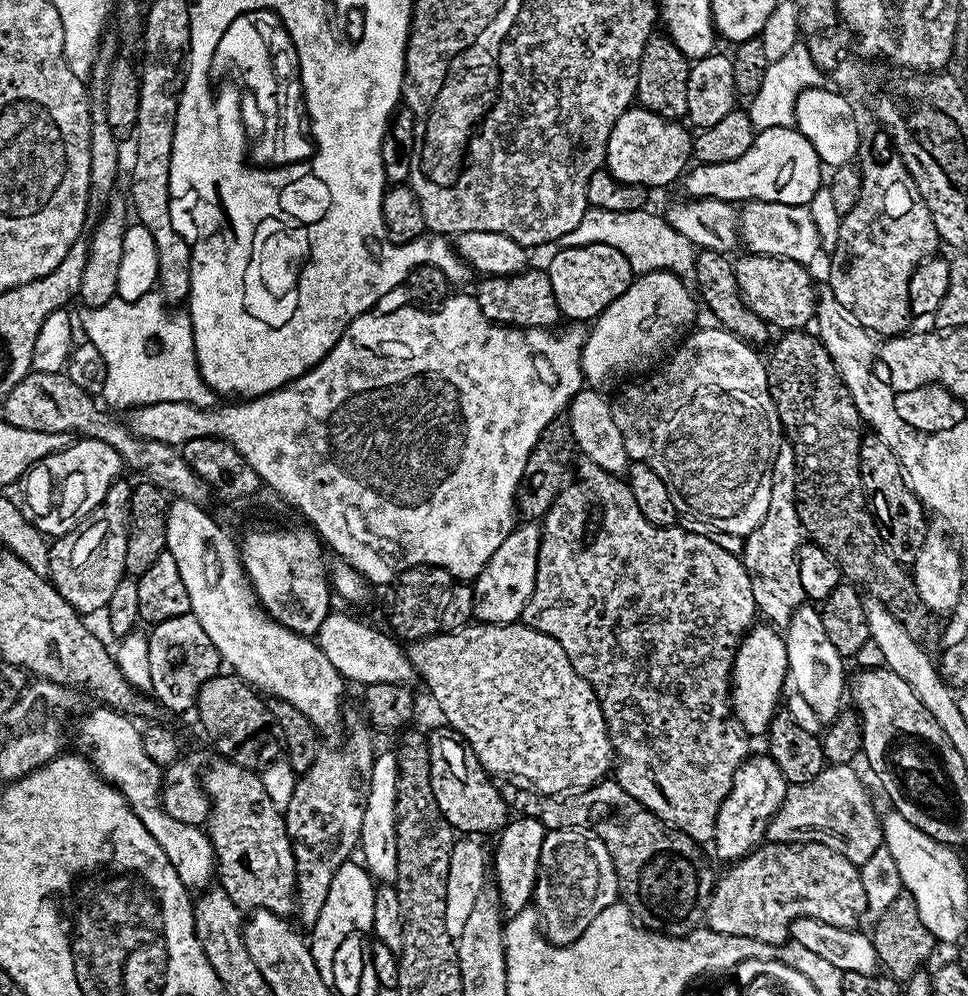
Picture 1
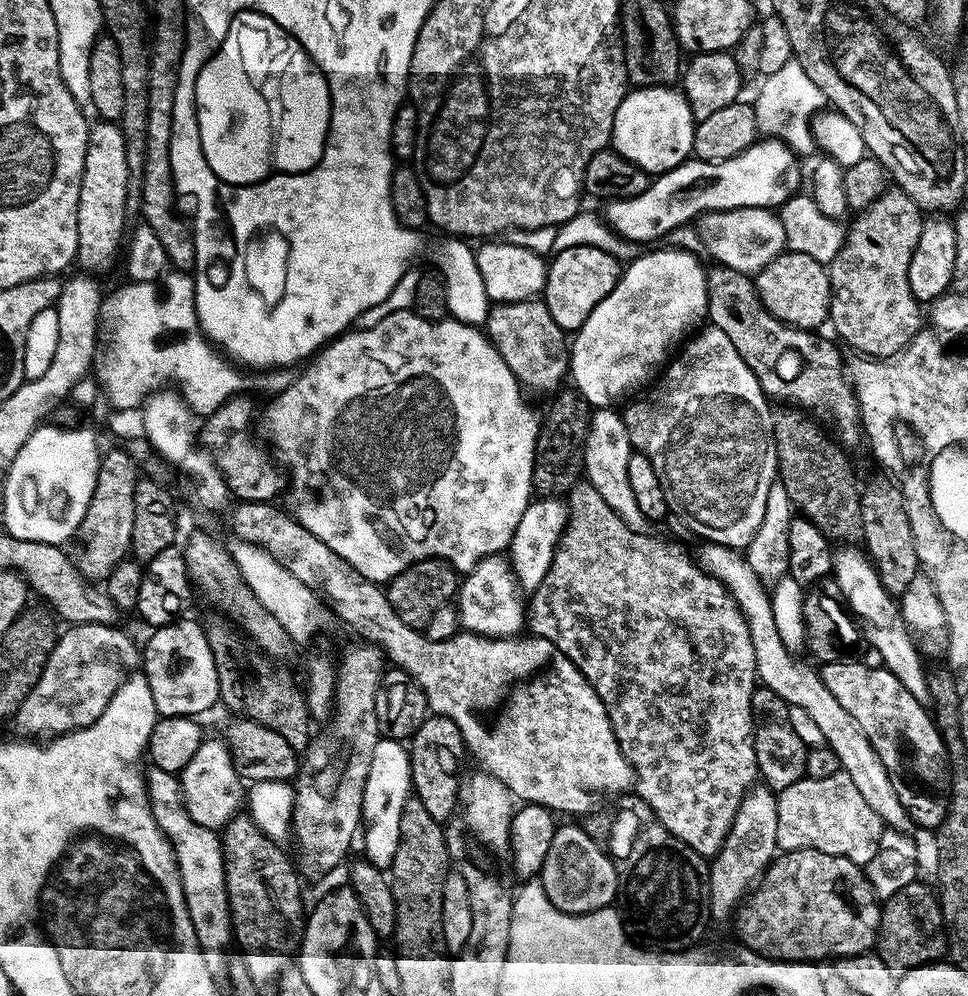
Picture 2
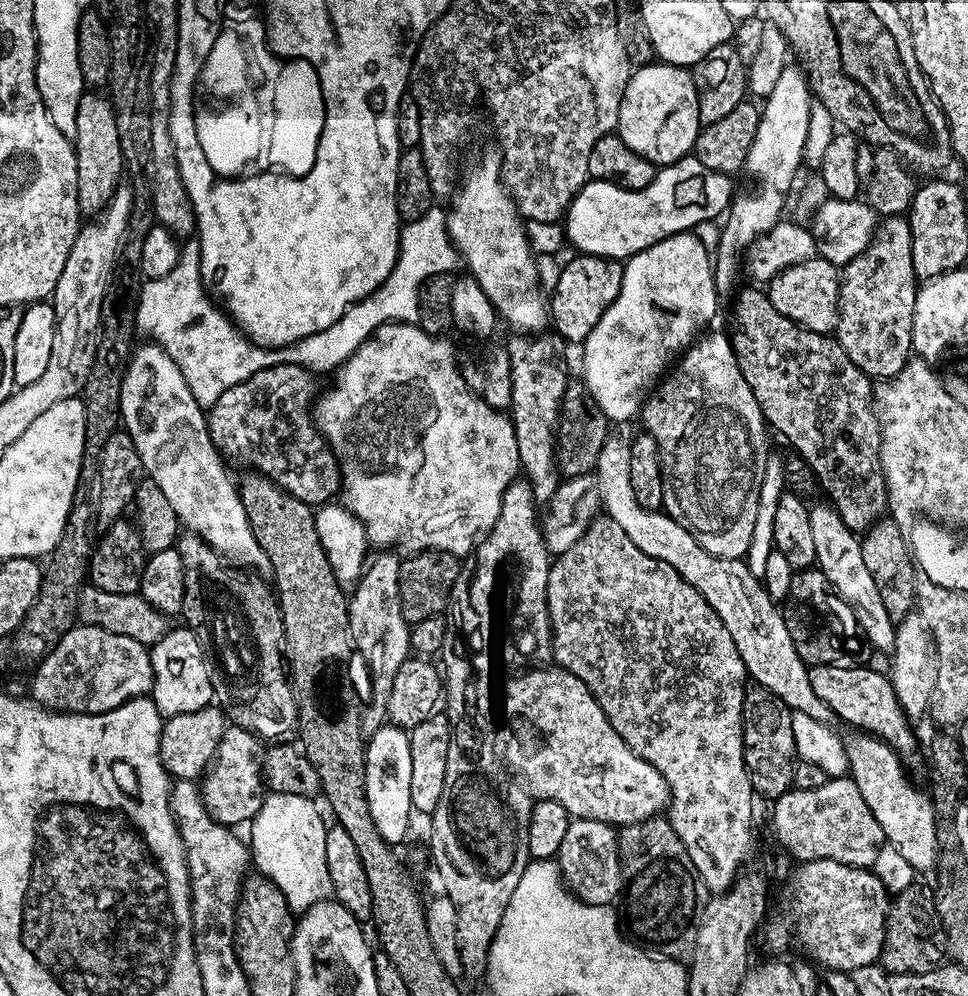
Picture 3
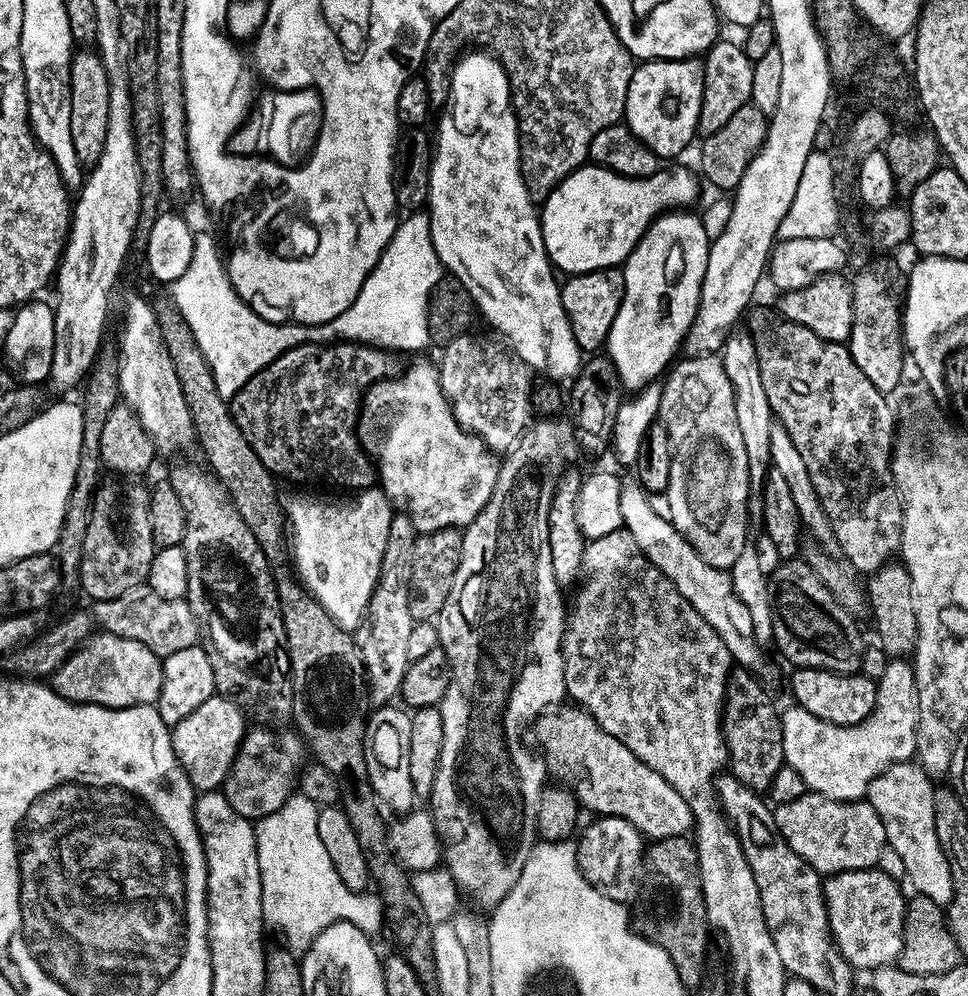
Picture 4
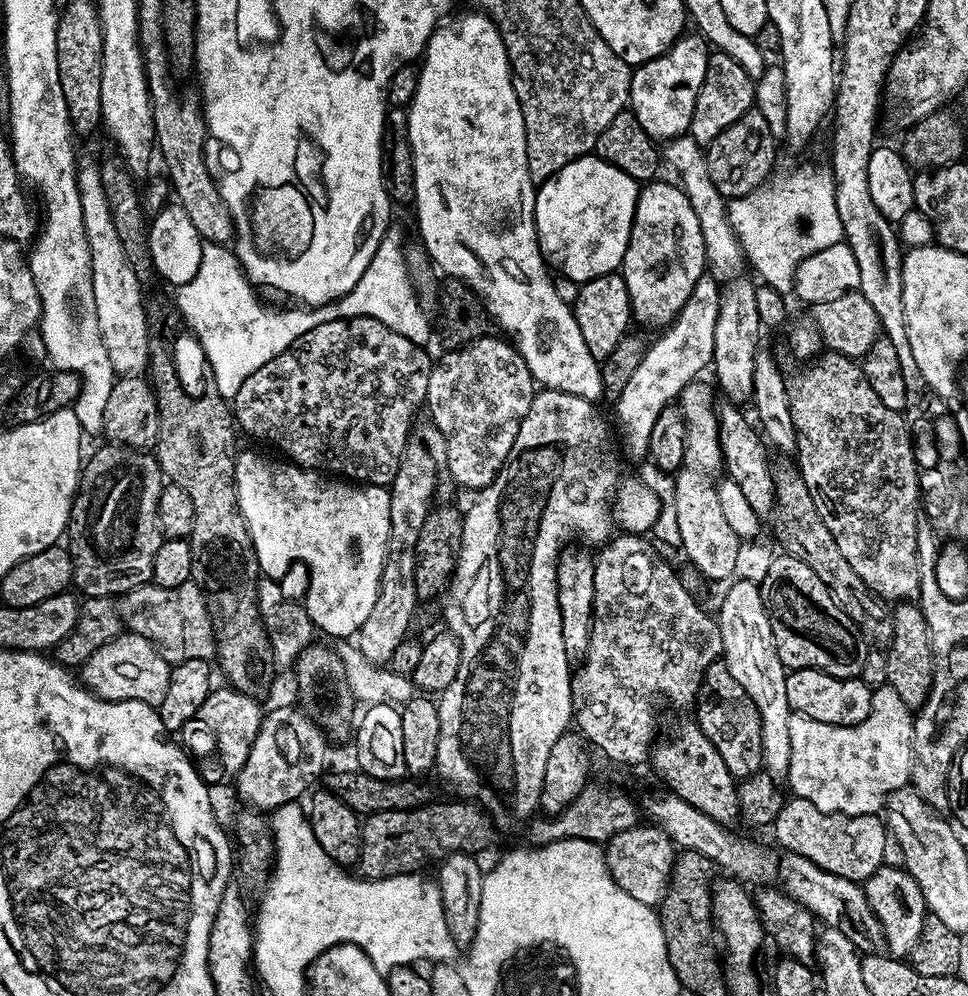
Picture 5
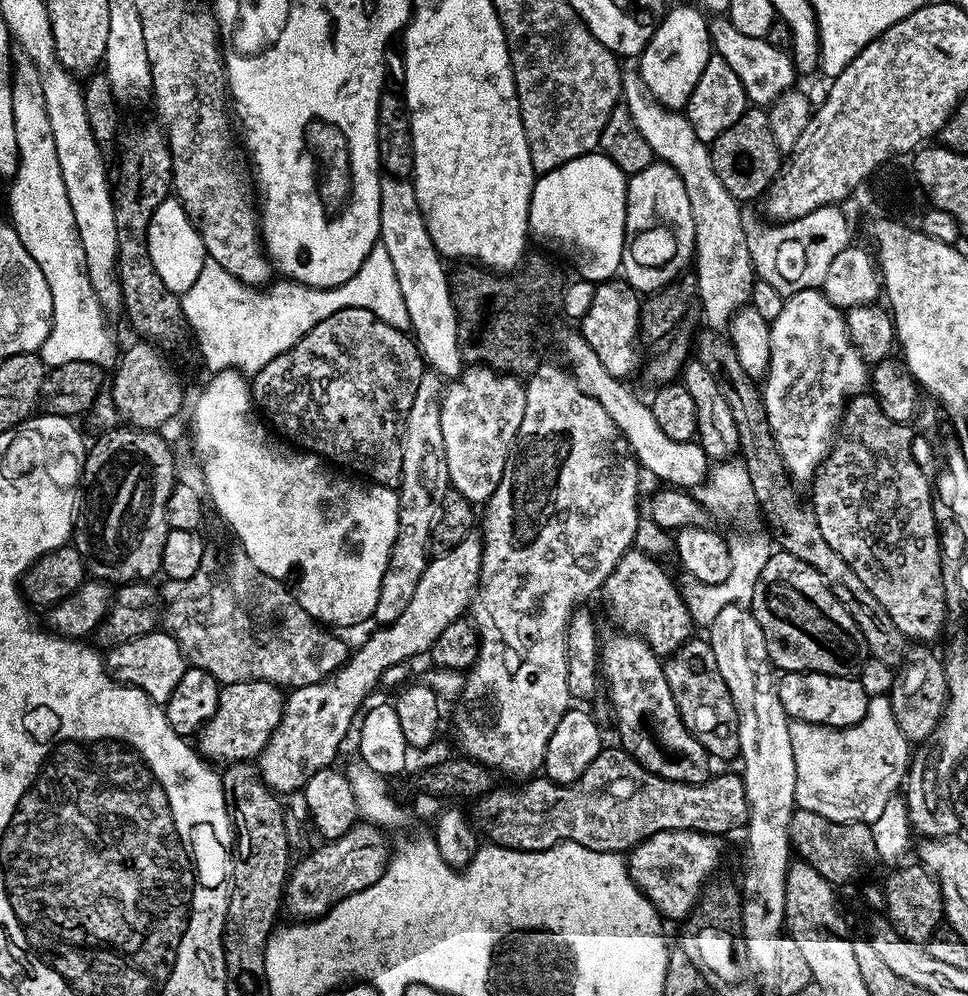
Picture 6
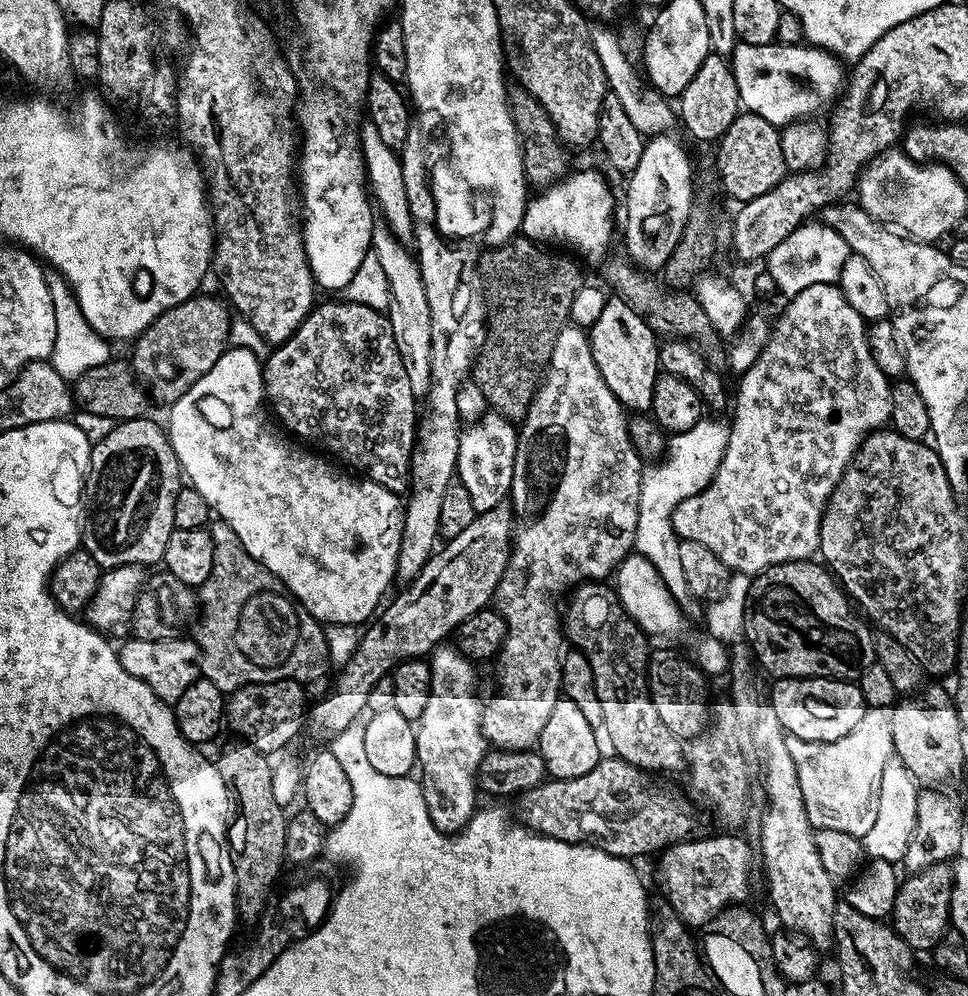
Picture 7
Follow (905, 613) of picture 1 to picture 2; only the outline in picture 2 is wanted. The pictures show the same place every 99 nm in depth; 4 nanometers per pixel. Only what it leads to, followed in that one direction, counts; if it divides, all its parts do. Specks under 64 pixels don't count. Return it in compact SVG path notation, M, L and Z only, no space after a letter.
M796 408L779 409L773 415L778 478L786 488L793 507L822 530L829 541L859 543L864 536L861 493L859 485L856 486L850 462L844 454L845 449L835 441L830 442L819 425L810 425L809 417L806 419L800 416L801 411Z

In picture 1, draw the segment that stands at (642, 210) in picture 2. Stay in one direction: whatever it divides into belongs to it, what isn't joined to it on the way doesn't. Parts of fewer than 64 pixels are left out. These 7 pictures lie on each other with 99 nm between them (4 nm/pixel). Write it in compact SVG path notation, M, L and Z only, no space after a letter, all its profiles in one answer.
M782 127L757 132L750 150L734 162L696 164L683 177L684 188L691 197L714 198L729 202L782 202L808 206L814 194L822 187L822 163L815 147L795 127Z

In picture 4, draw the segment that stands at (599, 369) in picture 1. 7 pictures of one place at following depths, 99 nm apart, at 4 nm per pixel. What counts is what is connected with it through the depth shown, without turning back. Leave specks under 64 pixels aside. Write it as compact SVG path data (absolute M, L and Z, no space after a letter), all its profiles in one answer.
M672 210L656 217L622 266L623 302L611 324L606 354L611 358L625 391L640 391L657 381L660 378L658 376L669 369L673 363L672 358L683 347L683 341L695 320L711 243L701 219L690 213L686 210Z

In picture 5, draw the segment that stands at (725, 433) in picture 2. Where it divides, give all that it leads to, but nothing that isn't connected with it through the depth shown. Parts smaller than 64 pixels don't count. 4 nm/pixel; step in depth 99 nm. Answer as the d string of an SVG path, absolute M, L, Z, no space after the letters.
M700 378L695 379L681 390L678 397L678 407L686 422L686 454L680 467L674 473L674 479L676 479L676 532L680 535L680 544L684 547L689 562L706 579L710 580L709 582L721 582L727 581L735 573L735 563L738 562L742 541L730 530L730 525L726 522L725 515L722 514L721 503L716 493L718 477L721 475L724 462L724 455L720 449L718 404L717 401L712 401L713 385L711 383L709 383L710 385L703 384L702 381L703 379Z

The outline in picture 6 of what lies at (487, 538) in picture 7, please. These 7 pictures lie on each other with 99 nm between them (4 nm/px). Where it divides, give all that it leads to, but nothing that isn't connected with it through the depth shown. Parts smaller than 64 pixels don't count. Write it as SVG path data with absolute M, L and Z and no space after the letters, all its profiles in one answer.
M473 534L449 552L441 552L429 559L410 604L397 621L377 627L377 632L357 652L355 649L344 667L331 676L318 684L294 688L287 693L280 725L274 734L270 734L270 742L266 742L258 757L260 776L268 788L277 794L299 793L318 770L331 768L337 763L336 755L348 731L351 728L353 731L358 713L365 707L364 699L378 688L382 670L403 660L411 661L419 652L427 653L438 634L469 611L472 596L480 583L483 549L481 537Z

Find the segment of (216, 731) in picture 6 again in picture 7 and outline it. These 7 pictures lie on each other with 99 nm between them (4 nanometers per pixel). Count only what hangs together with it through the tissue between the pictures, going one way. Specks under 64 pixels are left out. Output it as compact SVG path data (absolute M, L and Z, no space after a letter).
M279 680L269 684L247 684L231 693L226 704L226 720L237 728L243 739L251 742L258 750L273 754L284 748L306 724L306 709L310 700L304 697L305 685L298 680Z

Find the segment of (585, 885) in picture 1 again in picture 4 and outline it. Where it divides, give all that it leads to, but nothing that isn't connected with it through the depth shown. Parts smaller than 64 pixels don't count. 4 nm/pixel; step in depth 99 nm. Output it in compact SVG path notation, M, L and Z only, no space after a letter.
M601 816L593 819L593 824L585 823L582 831L579 833L580 840L575 841L576 845L576 861L580 867L581 874L586 878L586 882L590 882L596 889L606 898L610 898L614 902L628 906L637 899L638 881L642 876L642 861L646 853L645 837L640 835L633 824L626 822L617 816Z

